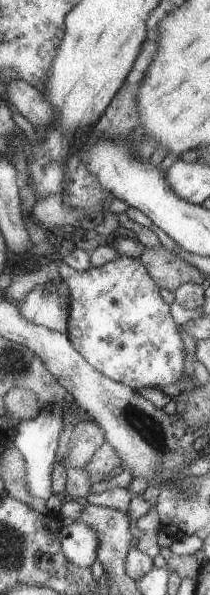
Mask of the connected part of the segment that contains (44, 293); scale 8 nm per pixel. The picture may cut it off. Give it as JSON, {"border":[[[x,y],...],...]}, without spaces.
{"border":[[[49,283],[35,285],[31,292],[25,295],[25,299],[16,306],[21,317],[31,321],[33,325],[58,333],[67,333],[69,313],[61,307],[55,285],[49,285]]]}

